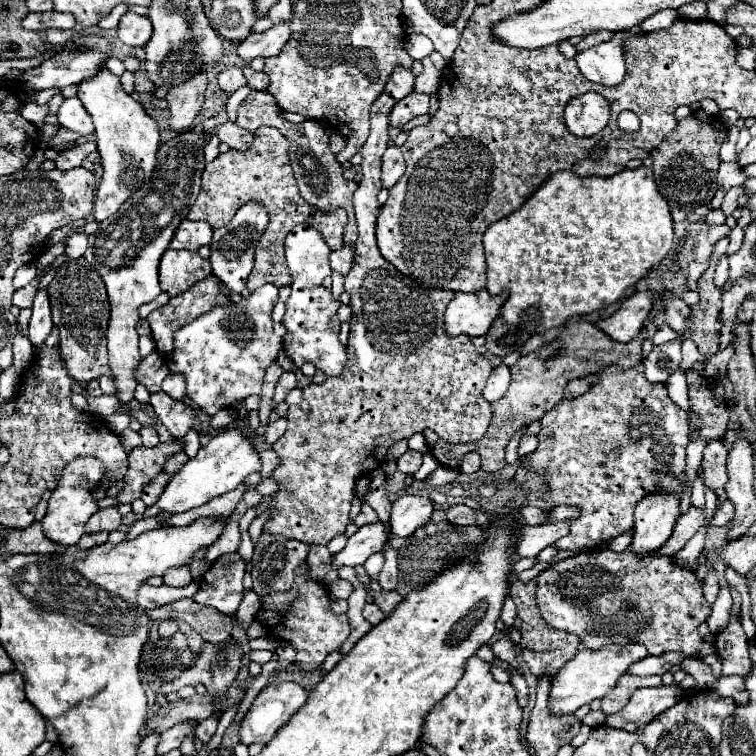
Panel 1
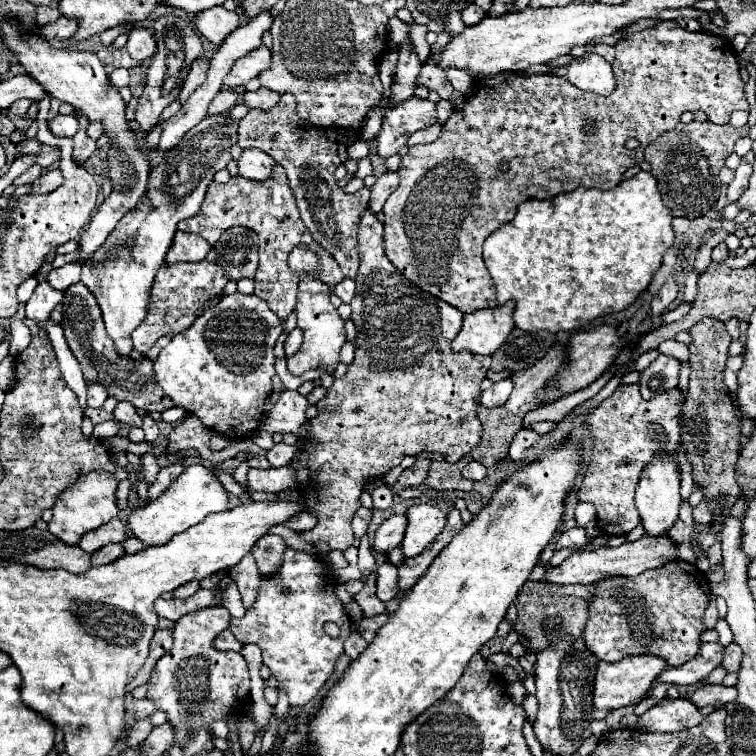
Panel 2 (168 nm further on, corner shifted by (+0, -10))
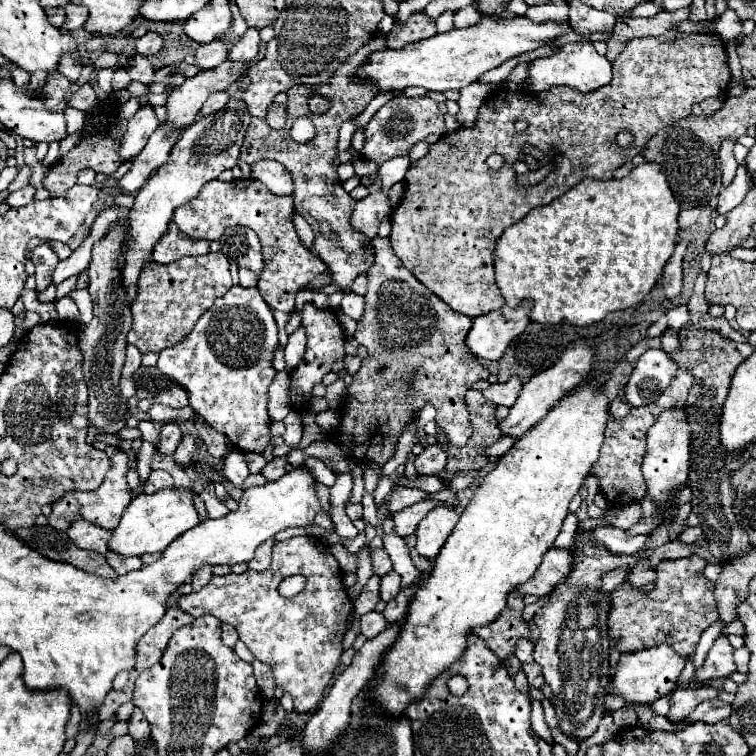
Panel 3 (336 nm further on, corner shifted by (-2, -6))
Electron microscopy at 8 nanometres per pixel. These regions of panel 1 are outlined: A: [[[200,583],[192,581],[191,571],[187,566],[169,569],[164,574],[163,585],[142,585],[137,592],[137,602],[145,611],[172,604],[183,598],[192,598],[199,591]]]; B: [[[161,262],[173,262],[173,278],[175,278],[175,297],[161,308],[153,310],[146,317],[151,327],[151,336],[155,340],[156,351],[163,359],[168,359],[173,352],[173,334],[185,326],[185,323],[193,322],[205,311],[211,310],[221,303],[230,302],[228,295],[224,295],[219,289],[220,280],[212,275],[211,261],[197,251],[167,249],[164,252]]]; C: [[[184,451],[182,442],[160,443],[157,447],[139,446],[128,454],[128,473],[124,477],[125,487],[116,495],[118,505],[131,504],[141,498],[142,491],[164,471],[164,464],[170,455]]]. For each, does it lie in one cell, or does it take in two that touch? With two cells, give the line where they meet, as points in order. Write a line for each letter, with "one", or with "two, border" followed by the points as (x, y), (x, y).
A: two, border (191, 580), (187, 585), (179, 587), (163, 583)
B: two, border (211, 275), (196, 281), (187, 290), (176, 296)
C: one

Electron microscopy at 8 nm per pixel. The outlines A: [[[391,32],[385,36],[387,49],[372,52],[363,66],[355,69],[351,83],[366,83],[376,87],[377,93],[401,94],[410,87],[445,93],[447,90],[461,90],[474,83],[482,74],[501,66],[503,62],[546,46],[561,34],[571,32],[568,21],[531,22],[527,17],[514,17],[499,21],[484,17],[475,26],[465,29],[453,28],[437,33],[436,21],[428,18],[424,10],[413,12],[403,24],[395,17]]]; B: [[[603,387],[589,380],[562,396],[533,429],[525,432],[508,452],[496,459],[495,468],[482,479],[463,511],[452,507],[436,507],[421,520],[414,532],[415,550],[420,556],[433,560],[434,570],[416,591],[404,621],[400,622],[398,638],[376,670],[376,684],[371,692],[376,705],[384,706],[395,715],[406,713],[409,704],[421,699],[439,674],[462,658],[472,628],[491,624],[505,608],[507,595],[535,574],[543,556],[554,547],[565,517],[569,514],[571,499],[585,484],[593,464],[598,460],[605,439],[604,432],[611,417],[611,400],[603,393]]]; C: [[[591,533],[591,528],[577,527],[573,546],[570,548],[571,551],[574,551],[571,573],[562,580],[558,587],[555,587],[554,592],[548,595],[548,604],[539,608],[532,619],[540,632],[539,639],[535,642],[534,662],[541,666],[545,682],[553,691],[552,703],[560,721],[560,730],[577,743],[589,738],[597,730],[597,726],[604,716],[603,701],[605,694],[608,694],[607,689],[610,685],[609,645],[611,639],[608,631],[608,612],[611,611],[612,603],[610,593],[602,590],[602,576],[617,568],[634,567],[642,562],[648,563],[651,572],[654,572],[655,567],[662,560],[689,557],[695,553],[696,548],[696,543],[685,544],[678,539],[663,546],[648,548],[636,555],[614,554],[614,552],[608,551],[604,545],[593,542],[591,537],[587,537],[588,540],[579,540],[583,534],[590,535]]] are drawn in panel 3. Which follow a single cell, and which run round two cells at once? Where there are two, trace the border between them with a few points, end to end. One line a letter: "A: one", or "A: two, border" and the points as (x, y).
A: two, border (437, 33), (418, 41), (406, 43), (396, 49), (387, 48)
B: two, border (459, 512), (456, 524), (433, 560)
C: one

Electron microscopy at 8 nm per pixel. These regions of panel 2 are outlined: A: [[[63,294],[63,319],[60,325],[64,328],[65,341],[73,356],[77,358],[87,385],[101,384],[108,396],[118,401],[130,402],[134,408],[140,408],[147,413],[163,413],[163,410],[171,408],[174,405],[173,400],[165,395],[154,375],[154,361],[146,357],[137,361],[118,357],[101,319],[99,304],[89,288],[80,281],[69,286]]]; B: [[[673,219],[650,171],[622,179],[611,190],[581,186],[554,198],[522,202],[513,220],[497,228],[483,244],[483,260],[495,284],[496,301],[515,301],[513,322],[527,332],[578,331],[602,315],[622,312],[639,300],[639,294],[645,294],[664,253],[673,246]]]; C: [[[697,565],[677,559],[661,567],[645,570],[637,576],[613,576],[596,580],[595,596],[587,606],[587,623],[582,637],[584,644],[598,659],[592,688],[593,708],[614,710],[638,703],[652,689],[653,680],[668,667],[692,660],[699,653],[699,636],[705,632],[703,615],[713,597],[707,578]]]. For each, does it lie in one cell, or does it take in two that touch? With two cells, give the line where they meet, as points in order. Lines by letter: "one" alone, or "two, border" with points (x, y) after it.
A: one
B: one
C: two, border (598, 661), (615, 662), (626, 655), (649, 653), (662, 659), (668, 666)

